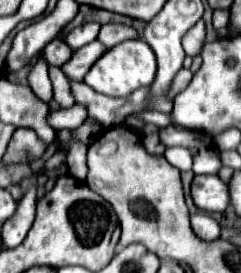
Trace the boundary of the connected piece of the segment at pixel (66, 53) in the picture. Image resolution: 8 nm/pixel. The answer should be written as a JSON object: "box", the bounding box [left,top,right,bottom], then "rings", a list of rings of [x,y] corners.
{"box":[43,39,73,67],"rings":[[[53,39],[45,49],[43,49],[43,57],[49,65],[57,65],[57,67],[63,67],[73,55],[73,49],[69,45],[65,45],[63,39]]]}

